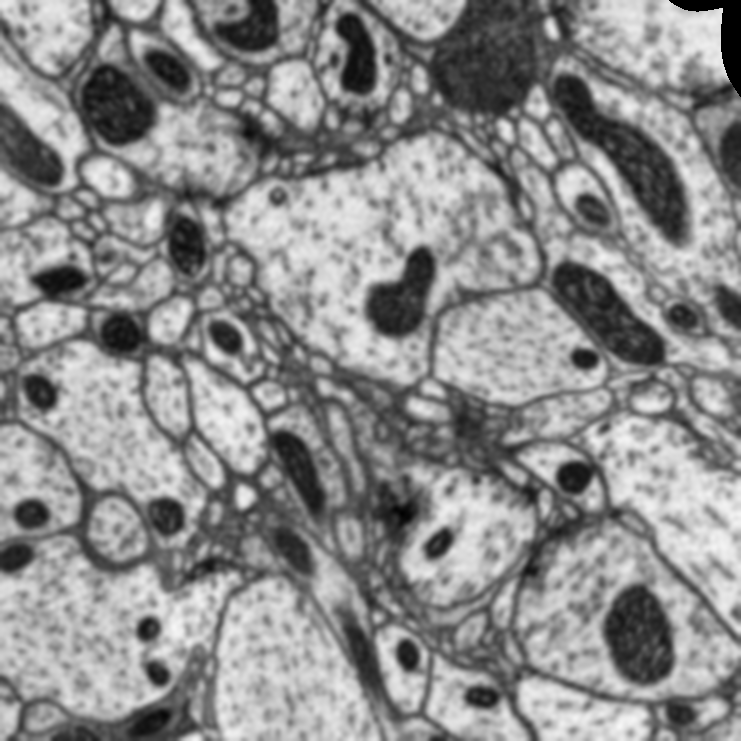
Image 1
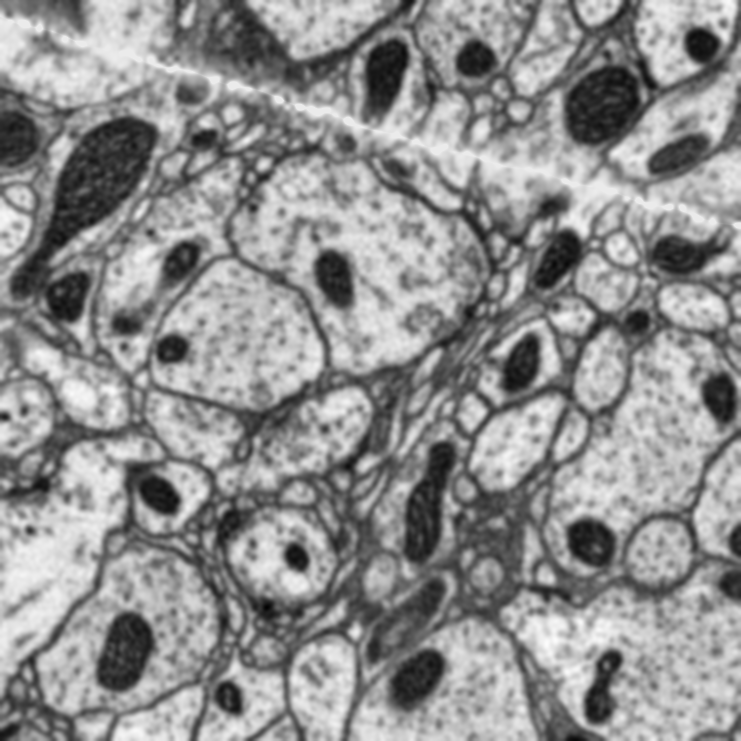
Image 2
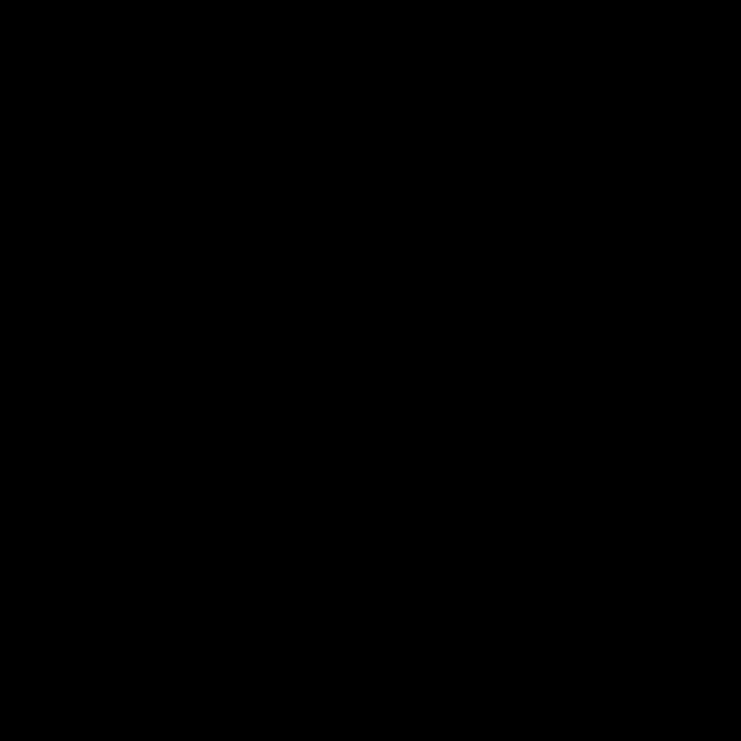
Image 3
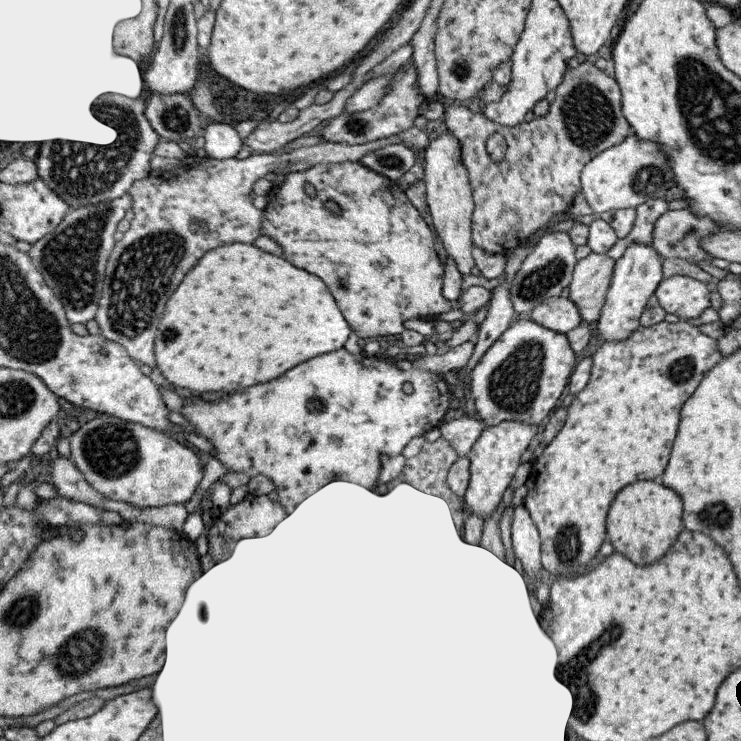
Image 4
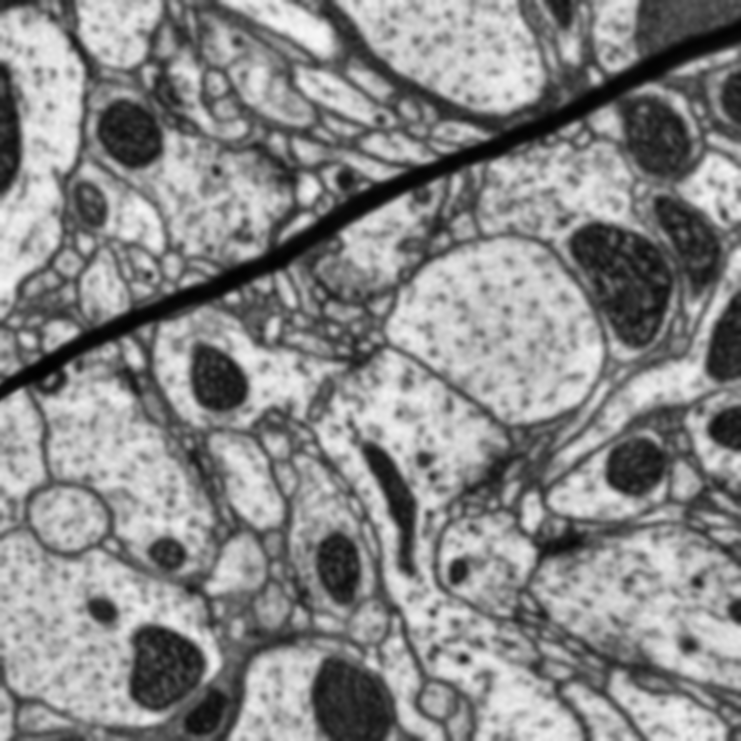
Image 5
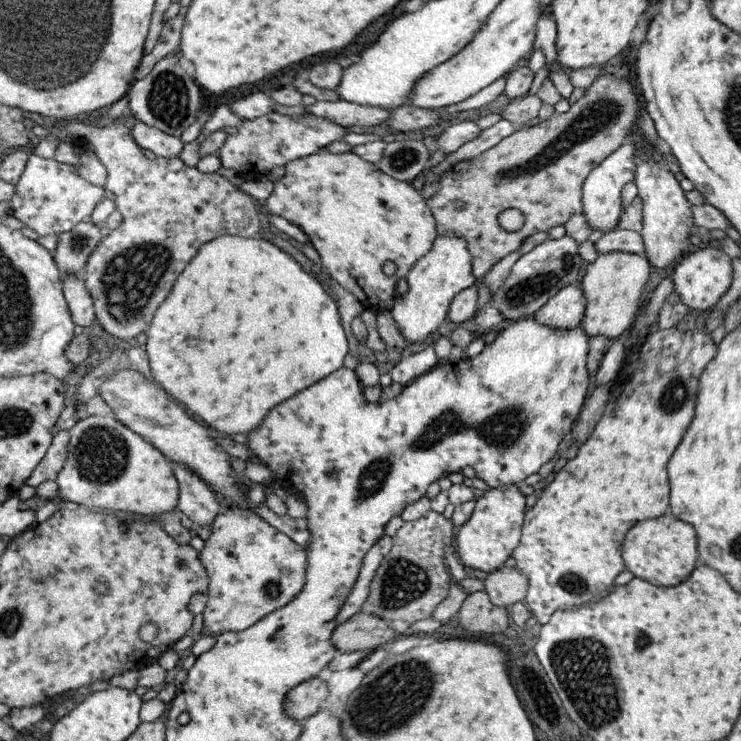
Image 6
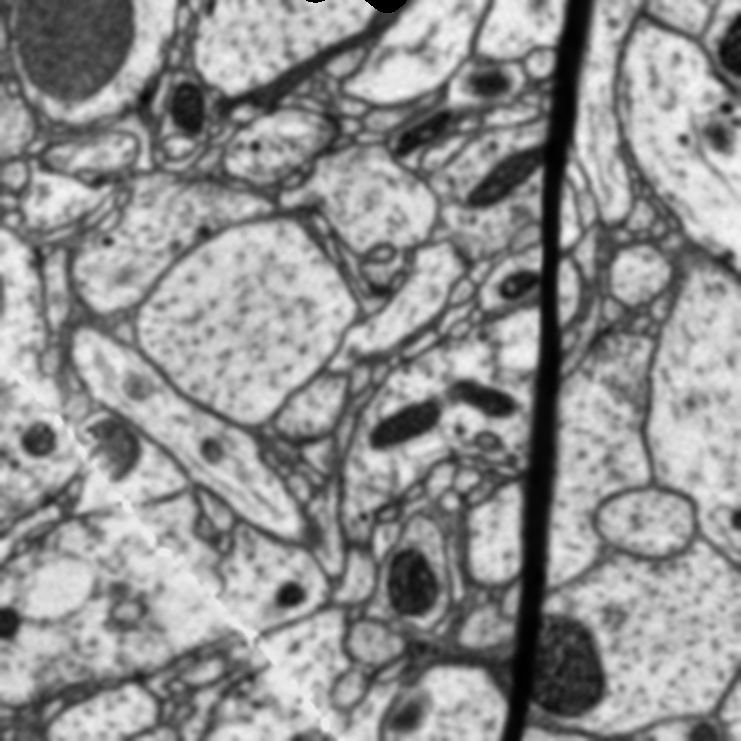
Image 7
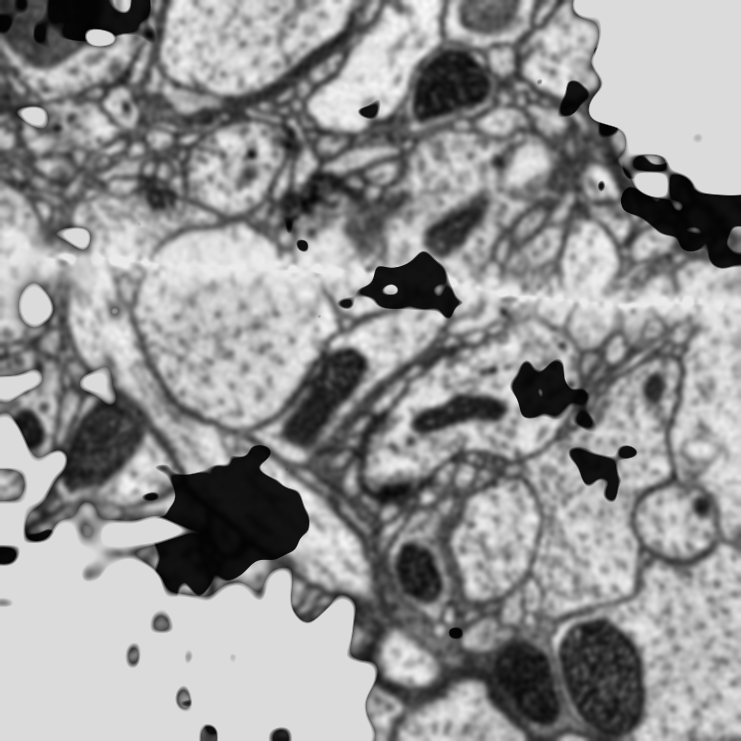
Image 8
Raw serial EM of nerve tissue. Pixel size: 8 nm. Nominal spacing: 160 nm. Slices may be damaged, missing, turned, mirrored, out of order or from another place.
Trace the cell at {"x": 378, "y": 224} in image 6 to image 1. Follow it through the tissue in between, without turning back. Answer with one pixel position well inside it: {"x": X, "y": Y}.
{"x": 350, "y": 265}

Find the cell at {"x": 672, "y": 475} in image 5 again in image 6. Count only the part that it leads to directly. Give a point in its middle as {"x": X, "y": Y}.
{"x": 55, "y": 461}

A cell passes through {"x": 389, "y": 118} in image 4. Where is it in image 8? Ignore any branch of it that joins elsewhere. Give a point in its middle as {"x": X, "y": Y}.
{"x": 230, "y": 171}

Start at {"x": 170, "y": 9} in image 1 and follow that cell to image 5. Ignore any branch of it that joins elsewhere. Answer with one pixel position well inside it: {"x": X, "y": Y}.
{"x": 181, "y": 89}

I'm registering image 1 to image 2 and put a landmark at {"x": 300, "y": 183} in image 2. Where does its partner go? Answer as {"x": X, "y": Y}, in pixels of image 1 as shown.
{"x": 448, "y": 183}

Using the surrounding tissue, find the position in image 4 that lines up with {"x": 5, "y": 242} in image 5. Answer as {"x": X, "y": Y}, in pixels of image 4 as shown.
{"x": 729, "y": 210}

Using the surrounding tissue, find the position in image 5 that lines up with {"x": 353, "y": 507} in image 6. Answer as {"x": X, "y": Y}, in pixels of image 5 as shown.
{"x": 389, "y": 488}

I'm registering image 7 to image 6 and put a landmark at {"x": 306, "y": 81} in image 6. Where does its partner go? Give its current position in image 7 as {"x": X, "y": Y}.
{"x": 322, "y": 73}

